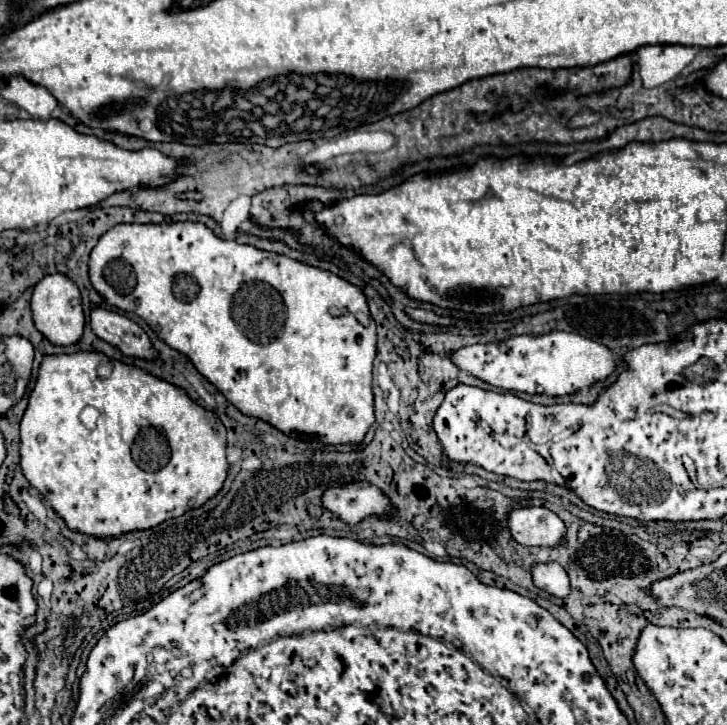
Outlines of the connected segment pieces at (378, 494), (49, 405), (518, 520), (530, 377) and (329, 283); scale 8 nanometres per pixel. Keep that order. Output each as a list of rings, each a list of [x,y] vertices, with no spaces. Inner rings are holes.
[[[366,481],[328,487],[322,493],[322,505],[348,525],[356,525],[372,515],[380,519],[396,515],[394,505],[382,493],[382,489]]]
[[[102,353],[44,357],[38,381],[28,399],[28,409],[20,423],[22,473],[64,519],[66,527],[98,539],[120,537],[130,531],[152,529],[162,521],[180,517],[216,497],[228,473],[226,431],[216,421],[216,415],[196,405],[178,387],[132,365],[116,361],[112,375],[102,379],[98,375],[100,363],[104,363]],[[86,405],[100,411],[94,431],[80,421],[80,413]]]
[[[516,507],[508,513],[508,529],[522,545],[554,547],[562,541],[564,523],[544,507]]]
[[[552,331],[538,337],[520,335],[500,343],[462,347],[454,353],[454,363],[494,387],[548,397],[564,397],[578,393],[584,387],[592,387],[594,383],[608,379],[618,365],[612,349],[606,345],[566,331]]]
[[[122,223],[122,225],[112,227],[108,233],[104,233],[100,241],[96,243],[96,247],[92,249],[90,283],[108,305],[120,311],[134,311],[136,315],[140,315],[156,331],[156,335],[162,341],[166,341],[178,353],[186,355],[188,361],[196,367],[196,371],[204,375],[244,415],[262,419],[286,435],[292,435],[292,433],[314,435],[326,445],[362,443],[364,435],[376,421],[374,419],[374,395],[372,395],[372,367],[374,367],[374,357],[376,357],[376,325],[370,317],[366,297],[362,295],[362,291],[328,271],[320,271],[310,265],[302,265],[290,257],[260,251],[250,245],[242,245],[236,241],[224,241],[216,237],[202,223],[164,223],[164,225]]]

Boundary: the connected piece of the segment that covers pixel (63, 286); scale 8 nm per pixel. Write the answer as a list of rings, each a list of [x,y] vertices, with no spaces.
[[[46,275],[36,287],[34,287],[34,297],[32,297],[32,317],[36,329],[54,345],[58,347],[68,347],[74,345],[82,339],[84,335],[84,309],[82,309],[82,299],[78,287],[66,277],[66,275]]]

